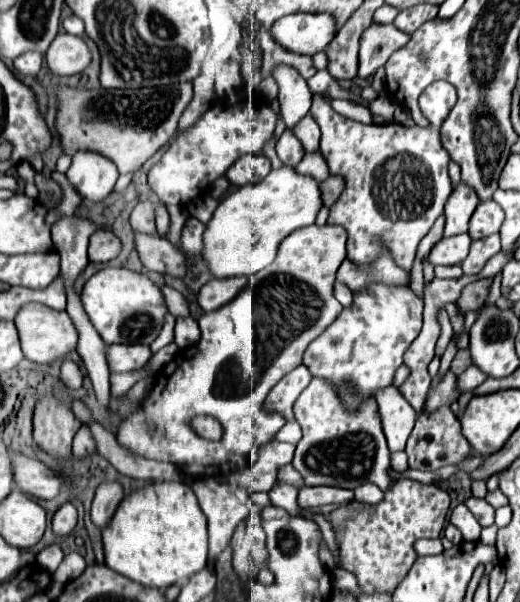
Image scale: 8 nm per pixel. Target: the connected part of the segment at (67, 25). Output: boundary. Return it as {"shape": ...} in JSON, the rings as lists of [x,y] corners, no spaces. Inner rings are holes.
{"shape":[[[67,16],[63,20],[63,28],[69,32],[69,34],[75,34],[75,36],[83,36],[85,34],[85,24],[81,18],[77,16]]]}

